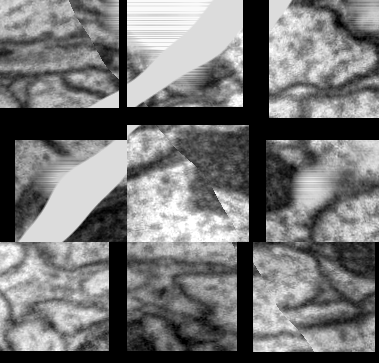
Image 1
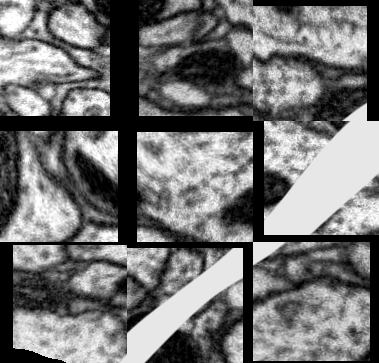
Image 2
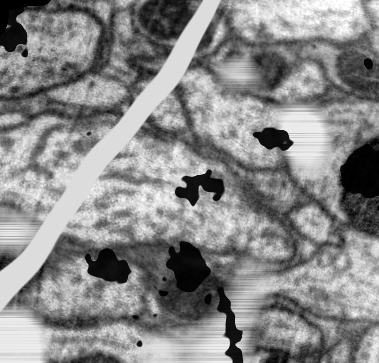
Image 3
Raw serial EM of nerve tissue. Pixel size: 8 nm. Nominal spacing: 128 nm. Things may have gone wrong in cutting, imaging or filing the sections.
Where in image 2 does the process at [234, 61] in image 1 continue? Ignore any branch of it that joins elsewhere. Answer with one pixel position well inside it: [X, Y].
[322, 327]

